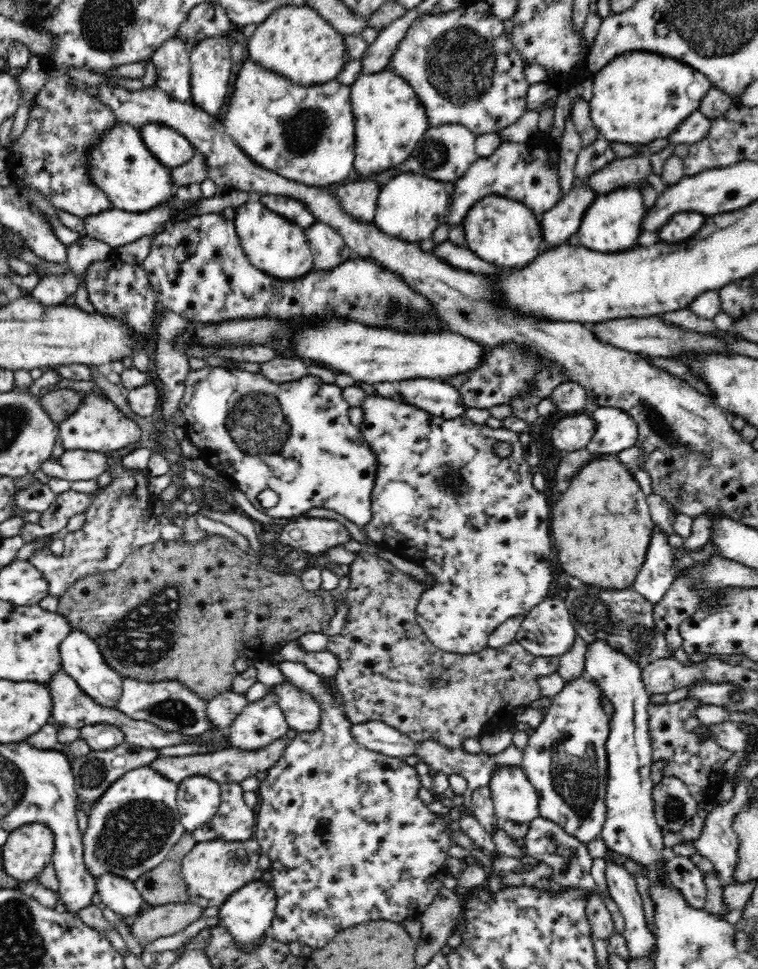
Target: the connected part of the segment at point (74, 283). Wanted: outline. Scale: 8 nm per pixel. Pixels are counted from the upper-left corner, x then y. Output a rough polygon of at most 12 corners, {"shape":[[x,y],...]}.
{"shape":[[71,271],[44,276],[31,295],[43,306],[63,304],[85,280]]}

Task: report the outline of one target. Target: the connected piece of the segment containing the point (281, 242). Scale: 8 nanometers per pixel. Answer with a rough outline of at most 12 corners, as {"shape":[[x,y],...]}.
{"shape":[[258,197],[235,209],[245,255],[290,280],[313,269],[305,228]]}

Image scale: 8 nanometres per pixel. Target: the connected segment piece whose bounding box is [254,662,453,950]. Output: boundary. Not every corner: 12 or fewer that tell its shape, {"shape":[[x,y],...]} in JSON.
{"shape":[[327,680],[260,781],[268,934],[318,950],[416,919],[452,829]]}

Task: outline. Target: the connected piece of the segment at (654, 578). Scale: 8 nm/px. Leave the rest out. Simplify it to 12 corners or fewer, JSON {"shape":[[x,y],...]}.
{"shape":[[653,532],[632,589],[653,606],[675,580],[668,534]]}

